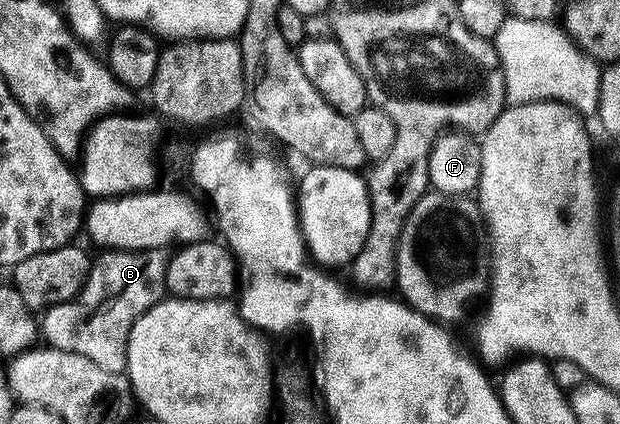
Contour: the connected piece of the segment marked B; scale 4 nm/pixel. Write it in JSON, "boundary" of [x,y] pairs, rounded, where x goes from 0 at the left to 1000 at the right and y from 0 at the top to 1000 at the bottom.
{"boundary":[[[171,585],[158,606],[148,608],[144,646],[123,700],[108,715],[71,731],[63,757],[63,776],[81,816],[102,828],[115,828],[160,856],[166,875],[202,880],[205,873],[205,809],[211,771],[244,724],[250,724],[268,698],[266,642],[273,627],[274,599],[265,585]]]}

